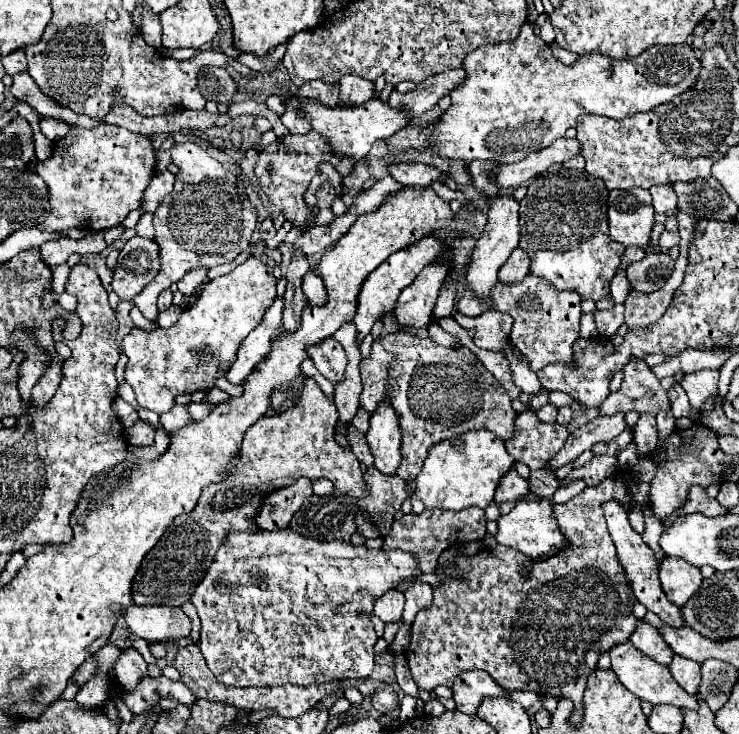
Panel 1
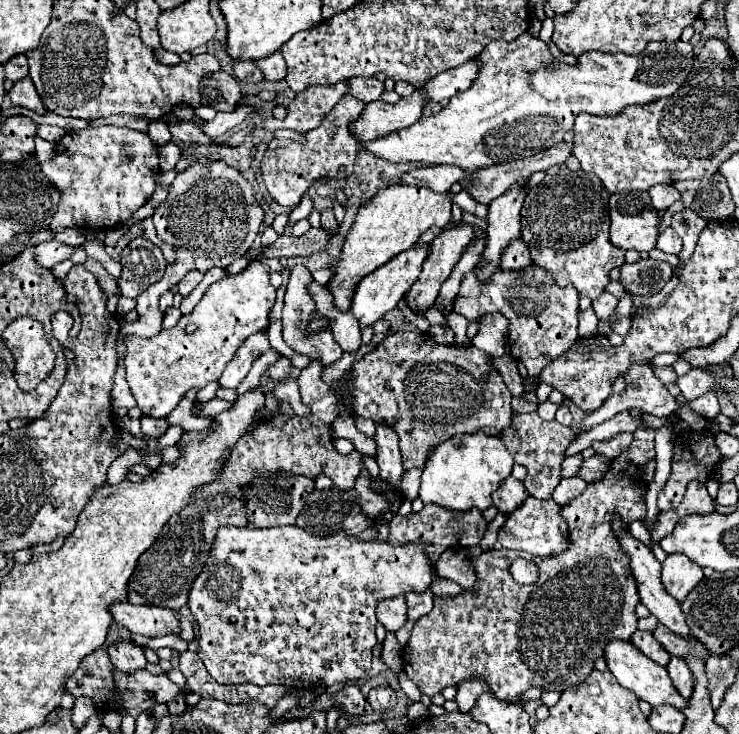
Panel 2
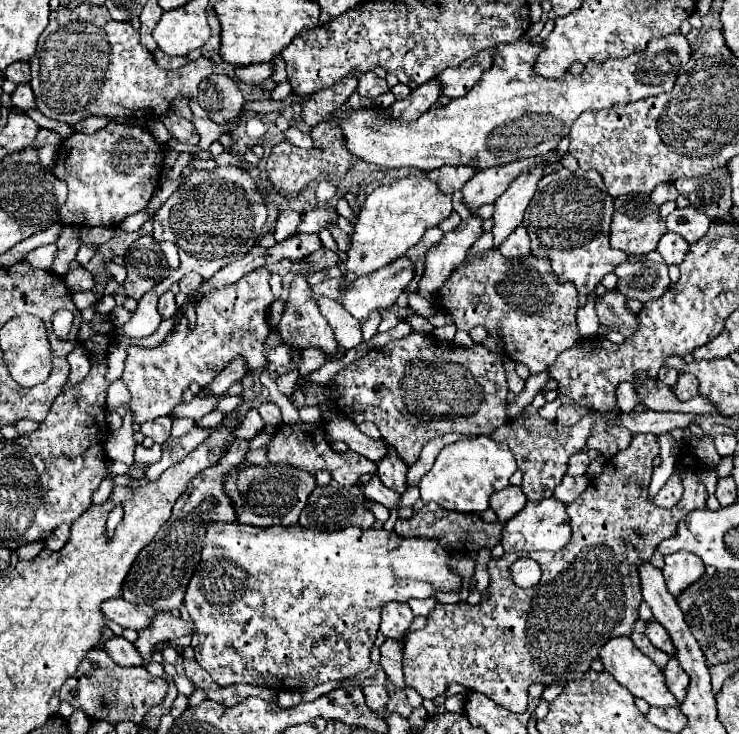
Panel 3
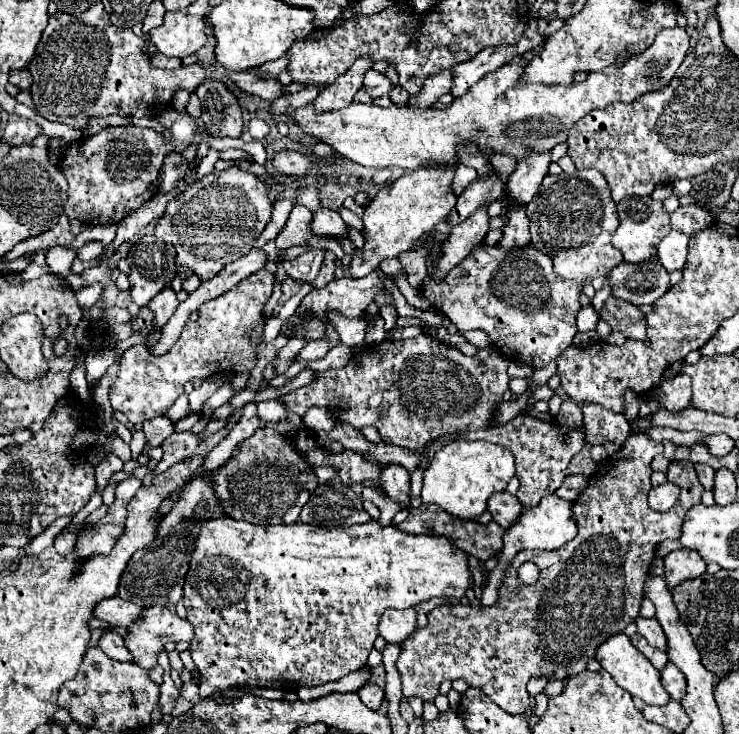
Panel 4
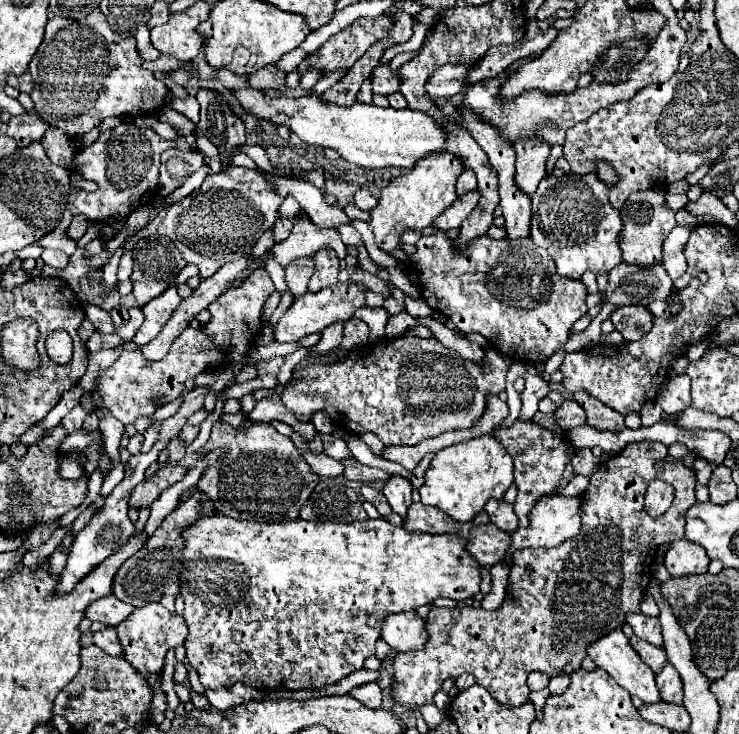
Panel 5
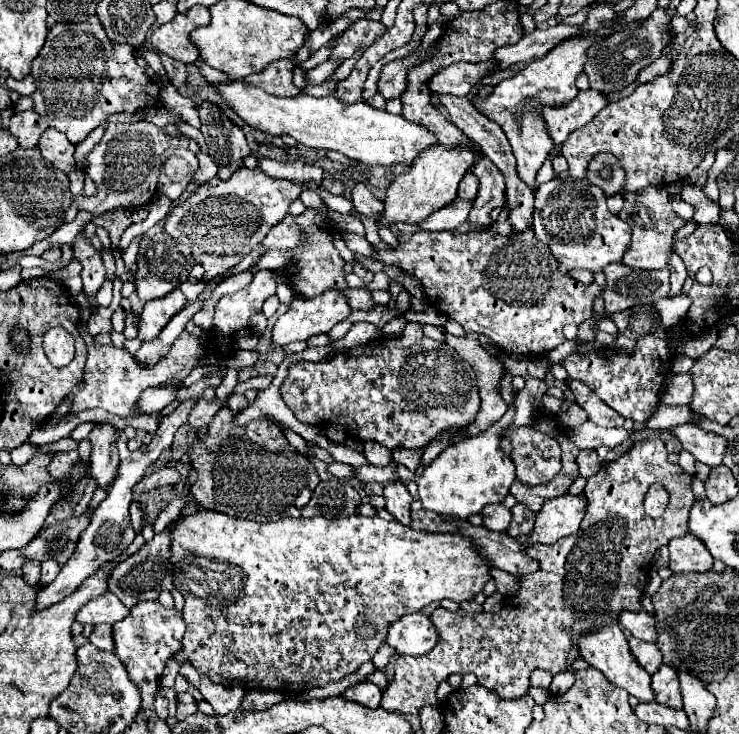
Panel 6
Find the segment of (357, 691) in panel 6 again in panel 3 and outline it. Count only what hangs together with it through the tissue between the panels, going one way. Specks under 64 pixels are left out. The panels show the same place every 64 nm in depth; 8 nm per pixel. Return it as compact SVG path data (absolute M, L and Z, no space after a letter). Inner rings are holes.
M366 686L362 692L364 692L364 700L366 700L368 708L374 710L374 712L388 704L390 696L388 696L386 686Z

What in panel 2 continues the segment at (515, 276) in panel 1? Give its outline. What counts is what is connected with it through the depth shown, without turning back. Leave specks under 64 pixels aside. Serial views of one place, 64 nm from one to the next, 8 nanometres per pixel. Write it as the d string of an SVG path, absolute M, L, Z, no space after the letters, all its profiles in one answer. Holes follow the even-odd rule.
M522 236L516 238L516 242L512 242L512 246L504 248L504 258L500 262L500 268L504 270L520 270L520 268L526 268L530 260L530 250L528 246L524 244Z

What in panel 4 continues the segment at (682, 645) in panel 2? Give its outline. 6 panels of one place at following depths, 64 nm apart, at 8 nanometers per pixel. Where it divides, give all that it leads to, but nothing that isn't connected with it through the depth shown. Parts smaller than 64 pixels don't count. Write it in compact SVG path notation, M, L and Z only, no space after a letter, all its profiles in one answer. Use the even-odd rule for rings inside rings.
M636 616L636 632L642 634L650 646L658 648L658 650L666 650L666 636L662 632L662 626L656 618L642 618L642 616Z

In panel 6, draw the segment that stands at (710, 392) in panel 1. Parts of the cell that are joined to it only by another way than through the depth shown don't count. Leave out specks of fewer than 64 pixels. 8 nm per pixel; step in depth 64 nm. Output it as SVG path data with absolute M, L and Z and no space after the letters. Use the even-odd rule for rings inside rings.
M676 374L664 382L660 400L668 406L684 406L684 404L690 404L692 390L694 390L692 376L690 374Z

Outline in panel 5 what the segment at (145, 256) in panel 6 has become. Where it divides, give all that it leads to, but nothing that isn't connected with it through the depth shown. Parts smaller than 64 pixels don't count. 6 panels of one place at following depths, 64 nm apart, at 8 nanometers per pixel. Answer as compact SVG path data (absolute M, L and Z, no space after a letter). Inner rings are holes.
M164 236L150 240L138 240L134 244L134 272L130 276L134 284L134 298L140 306L160 296L168 286L176 284L178 272L188 264L180 250Z

